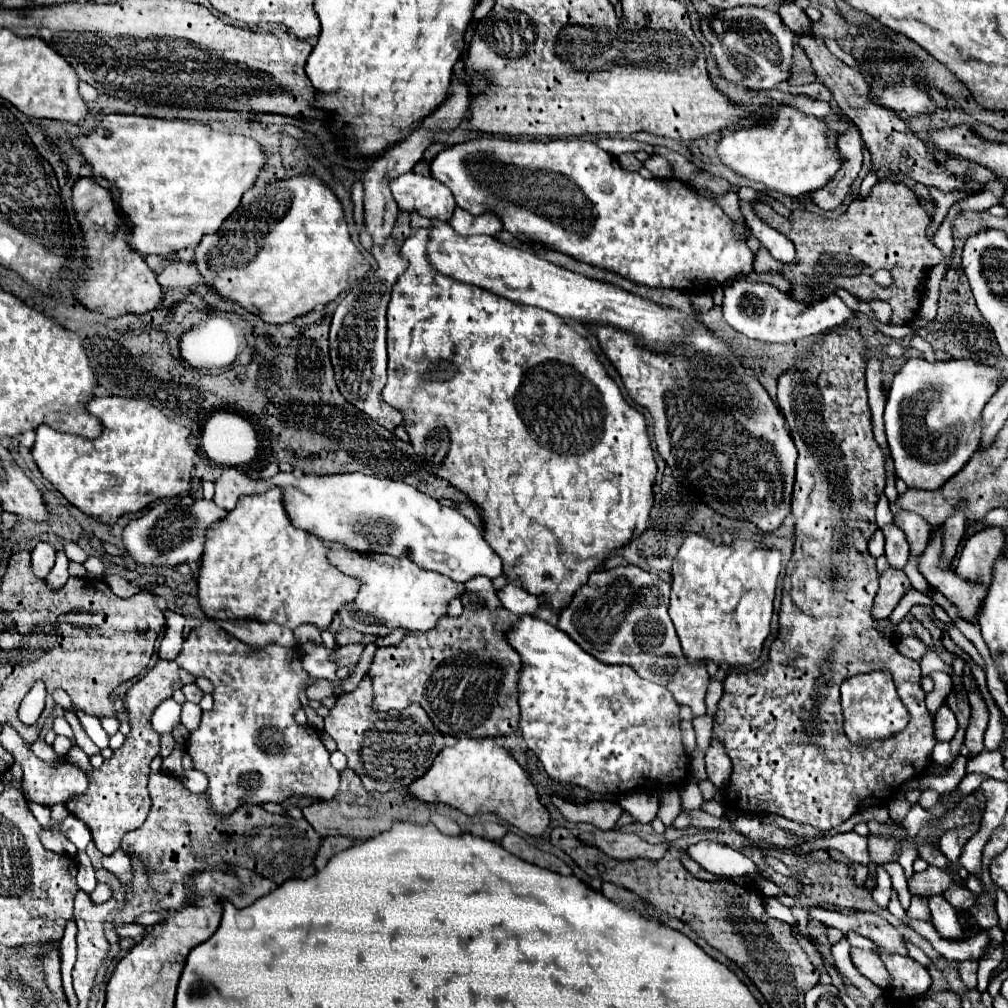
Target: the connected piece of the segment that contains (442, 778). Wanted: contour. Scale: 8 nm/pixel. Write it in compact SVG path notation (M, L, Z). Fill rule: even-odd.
M459 739L453 747L445 747L433 761L431 769L413 785L409 787L409 793L423 801L423 803L445 803L455 809L459 809L465 815L475 815L475 813L495 813L503 823L515 825L527 835L541 835L547 825L549 825L549 813L547 809L539 803L539 795L535 785L527 779L527 773L521 769L521 765L499 745L495 745L495 739Z

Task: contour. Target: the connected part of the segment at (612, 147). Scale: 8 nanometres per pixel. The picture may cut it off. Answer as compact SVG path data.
M605 137L605 139L597 139L597 145L603 151L607 151L607 153L611 153L615 157L619 157L623 153L637 153L637 151L645 151L649 155L655 155L653 145L647 145L647 143L629 139L629 137L627 139L621 139L621 137Z

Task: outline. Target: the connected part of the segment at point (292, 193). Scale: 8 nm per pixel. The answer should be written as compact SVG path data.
M297 175L273 183L255 183L249 189L235 213L229 215L217 233L205 235L195 247L195 267L209 291L231 299L249 313L259 315L265 323L283 325L313 311L317 305L327 305L341 291L363 279L369 263L351 241L343 207L331 189L313 175Z

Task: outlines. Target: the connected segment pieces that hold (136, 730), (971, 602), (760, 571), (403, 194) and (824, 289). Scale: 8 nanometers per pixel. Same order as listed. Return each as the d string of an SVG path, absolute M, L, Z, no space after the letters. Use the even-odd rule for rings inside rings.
M159 659L157 665L141 681L137 681L123 699L131 725L125 743L117 751L113 751L111 759L107 759L99 769L93 769L93 773L89 775L89 789L81 797L77 797L77 801L67 801L65 807L71 815L81 819L91 829L93 843L103 855L111 855L119 847L125 833L143 825L151 809L151 799L147 791L149 765L153 757L159 755L159 735L151 727L151 715L161 701L169 699L173 691L189 683L195 683L193 675L181 669L175 661Z
M937 529L937 531L931 531L931 537L929 537L929 543L925 547L925 551L921 553L919 557L919 573L927 579L929 587L935 589L937 593L941 593L943 597L947 597L957 609L959 609L959 615L961 619L965 621L977 621L981 609L983 609L983 603L985 603L985 597L987 597L987 585L985 583L971 583L967 579L963 579L955 569L953 565L945 565L943 559L941 559L941 553L943 553L943 529Z
M689 535L673 559L673 585L669 615L673 619L683 653L689 661L713 661L717 665L741 667L759 659L763 643L771 631L773 597L781 571L781 551L757 547L737 539L733 545L717 545L703 535Z
M405 173L390 181L389 186L397 207L403 213L419 213L441 221L449 221L453 217L453 193L433 177Z
M891 177L879 179L871 187L867 195L857 197L843 215L837 219L827 219L823 215L817 215L807 209L795 209L791 211L791 217L783 217L773 211L773 207L765 203L755 203L755 213L769 223L773 229L787 235L795 249L799 263L795 265L783 265L775 261L765 249L759 249L755 257L755 273L781 273L787 279L791 279L791 297L795 301L803 303L815 303L831 293L835 289L843 287L849 293L853 293L859 301L871 301L881 299L887 301L893 307L893 325L907 325L911 323L921 307L921 295L925 291L925 281L929 275L929 269L941 261L941 251L925 237L925 229L929 225L929 215L923 207L915 201L911 191L897 183ZM835 253L845 253L847 263L845 265L825 265L823 257ZM877 269L887 269L893 277L893 283L889 287L881 287L875 283L873 273Z

